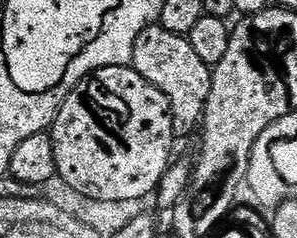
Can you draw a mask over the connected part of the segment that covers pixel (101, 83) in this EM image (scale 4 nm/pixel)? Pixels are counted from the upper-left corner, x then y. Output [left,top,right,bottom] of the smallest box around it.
[49,65,177,201]

